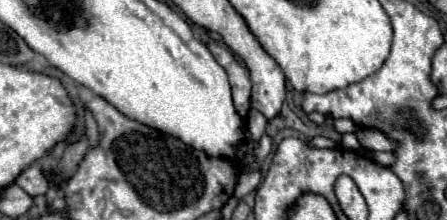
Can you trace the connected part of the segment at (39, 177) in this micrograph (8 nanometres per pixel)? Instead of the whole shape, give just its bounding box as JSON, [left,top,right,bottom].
[16,165,50,197]

